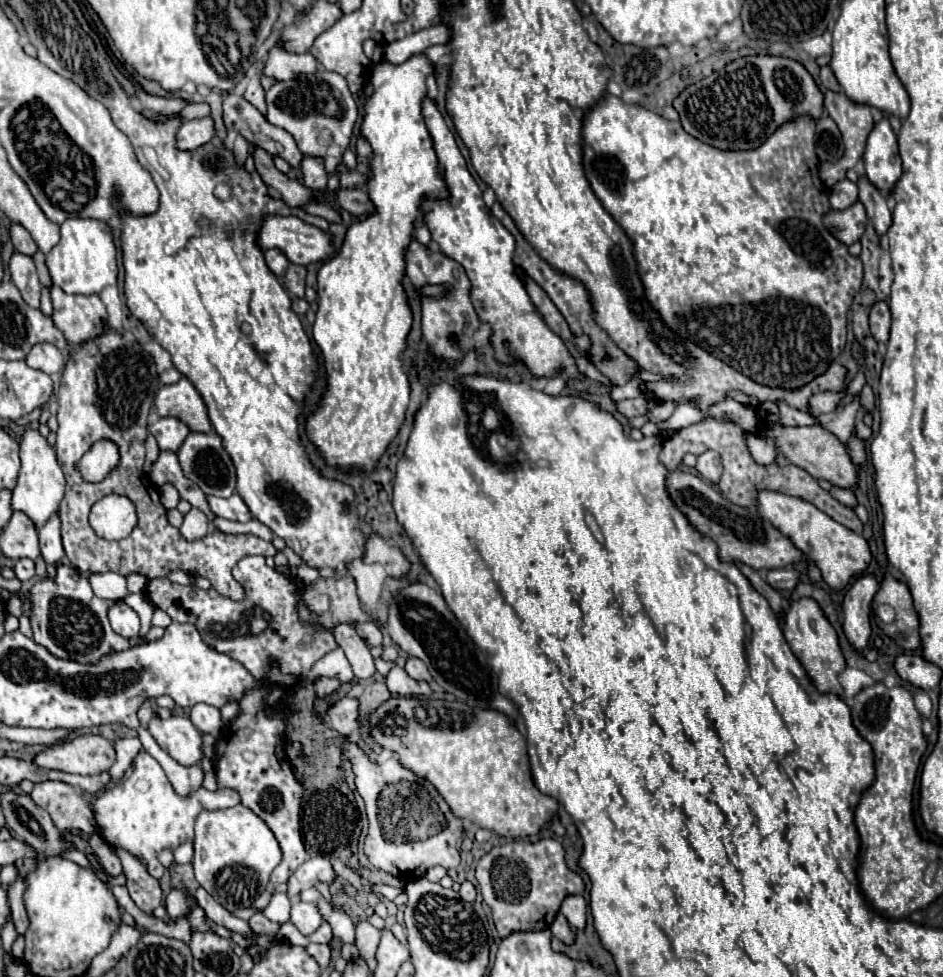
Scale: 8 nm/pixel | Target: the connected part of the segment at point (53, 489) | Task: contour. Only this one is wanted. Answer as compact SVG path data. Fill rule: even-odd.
M32 428L26 430L20 442L20 462L22 462L22 468L18 474L18 484L12 490L12 510L24 512L34 522L34 526L40 528L50 520L52 514L58 512L58 506L64 498L66 480L56 460L54 448L48 446L46 438L42 438L38 430L32 430Z

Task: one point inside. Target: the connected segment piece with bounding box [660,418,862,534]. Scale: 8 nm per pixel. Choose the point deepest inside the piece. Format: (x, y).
(742, 478)

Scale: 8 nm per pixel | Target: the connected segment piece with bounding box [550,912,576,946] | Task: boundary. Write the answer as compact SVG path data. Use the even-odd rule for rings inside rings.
M558 912L558 916L554 918L554 922L552 922L552 926L550 926L550 932L552 932L552 936L556 936L558 940L562 940L566 946L572 946L574 944L574 930L572 930L572 926L568 924L568 920L566 920L566 916L564 914L560 914Z

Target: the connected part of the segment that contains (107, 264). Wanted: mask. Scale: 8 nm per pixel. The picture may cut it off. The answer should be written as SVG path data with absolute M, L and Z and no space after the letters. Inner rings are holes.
M66 218L60 224L60 242L46 254L46 266L54 286L66 294L98 294L104 286L116 284L116 248L110 228L92 218Z

